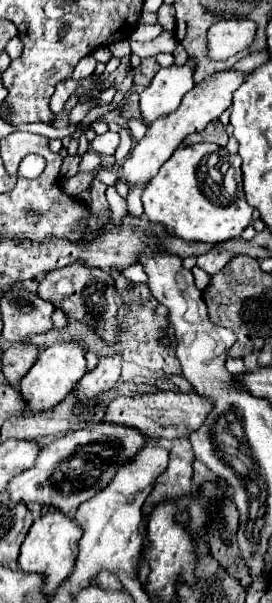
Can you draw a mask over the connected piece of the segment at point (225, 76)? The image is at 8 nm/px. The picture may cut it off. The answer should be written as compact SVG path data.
M230 68L230 70L214 72L212 76L206 76L200 84L196 84L182 98L182 104L178 106L176 112L172 112L168 116L162 116L160 120L156 120L156 124L148 126L146 136L136 144L136 148L132 150L132 154L124 162L124 178L130 184L146 184L146 182L150 182L152 176L158 174L160 166L172 156L172 152L182 144L182 140L188 134L202 132L212 120L218 120L220 114L232 106L232 94L244 82L244 78L246 78L246 74Z

